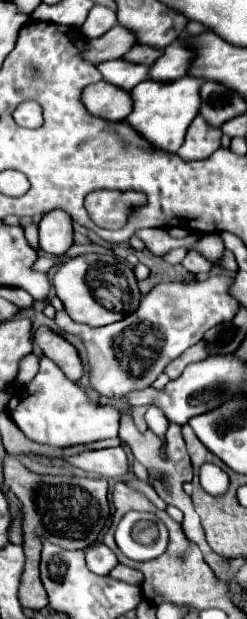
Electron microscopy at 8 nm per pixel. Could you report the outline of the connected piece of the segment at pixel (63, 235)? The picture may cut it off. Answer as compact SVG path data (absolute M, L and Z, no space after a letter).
M63 210L47 212L39 222L39 248L47 254L61 256L73 244L71 218Z

